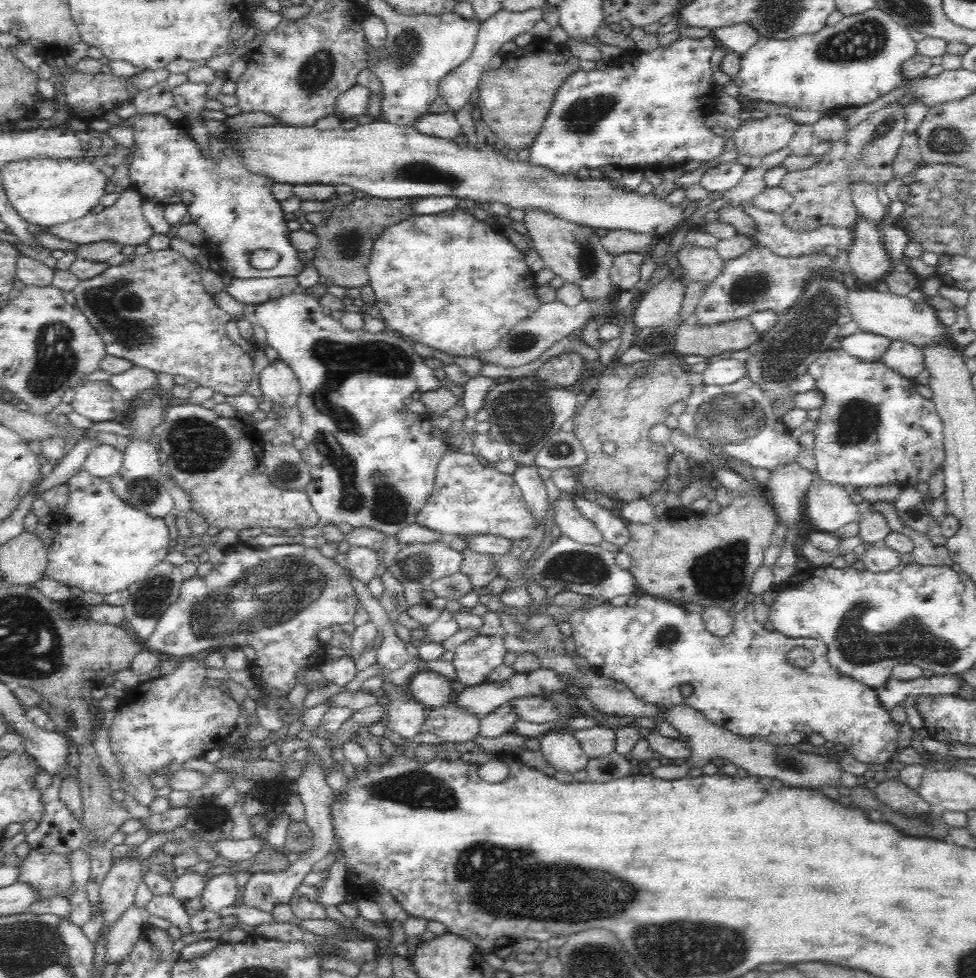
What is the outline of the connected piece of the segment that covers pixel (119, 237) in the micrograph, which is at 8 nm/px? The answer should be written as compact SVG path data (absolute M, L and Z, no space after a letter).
M133 188L121 193L120 198L112 206L104 207L98 214L88 213L85 217L48 227L49 233L70 240L79 245L92 244L98 241L114 241L122 246L140 246L147 244L154 236L154 230L142 215L141 203L144 197Z

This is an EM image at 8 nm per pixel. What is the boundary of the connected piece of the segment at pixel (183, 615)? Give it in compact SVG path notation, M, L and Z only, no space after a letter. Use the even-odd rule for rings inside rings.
M238 544L234 552L224 555L223 559L213 566L210 574L205 577L196 574L182 583L178 599L162 614L156 629L150 638L144 642L144 646L156 654L166 654L172 658L183 659L190 658L191 655L204 652L210 648L218 648L218 646L232 646L232 648L238 646L238 649L240 649L244 645L250 645L256 651L256 661L251 664L250 671L257 688L267 686L267 688L273 688L287 695L298 681L296 674L299 675L301 670L306 670L307 668L318 669L325 660L325 650L322 642L318 639L318 633L334 624L352 623L358 606L359 601L355 594L353 583L349 578L349 573L337 563L335 558L327 558L317 548L305 547L303 544L282 544L265 549L256 549L248 545Z

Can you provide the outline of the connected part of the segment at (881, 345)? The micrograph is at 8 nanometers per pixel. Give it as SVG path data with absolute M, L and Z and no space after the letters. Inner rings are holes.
M860 331L842 338L839 345L844 352L864 362L878 362L889 347L891 340L888 337Z

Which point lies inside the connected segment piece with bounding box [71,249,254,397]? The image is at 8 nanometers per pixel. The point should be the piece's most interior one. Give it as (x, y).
(153, 310)

